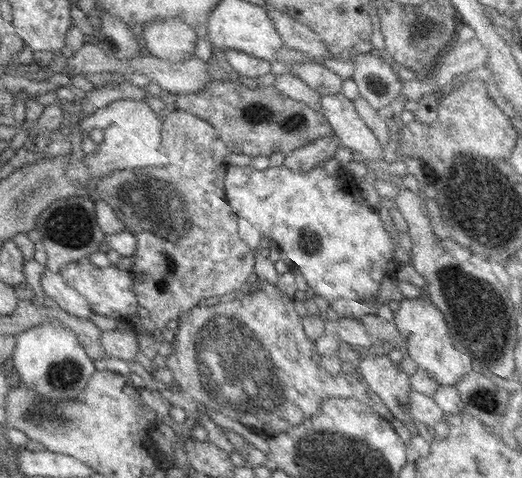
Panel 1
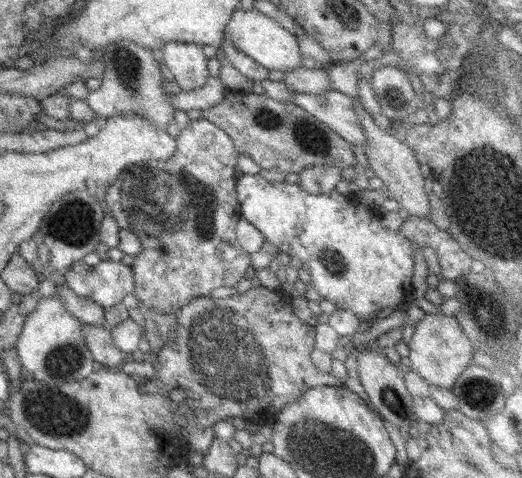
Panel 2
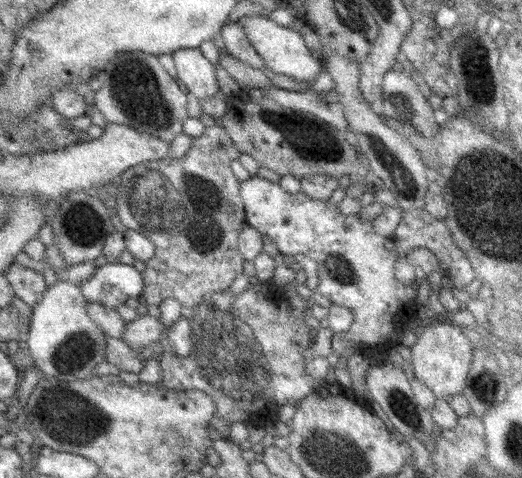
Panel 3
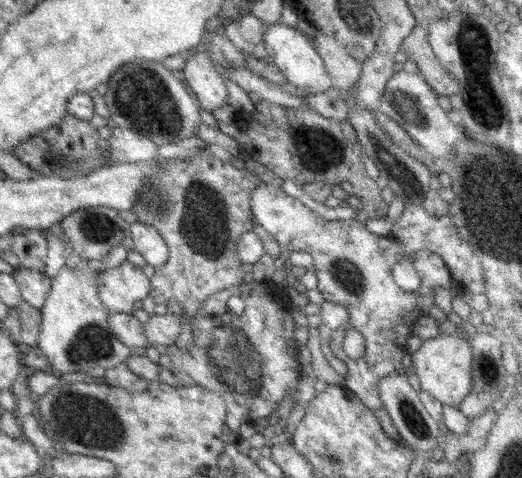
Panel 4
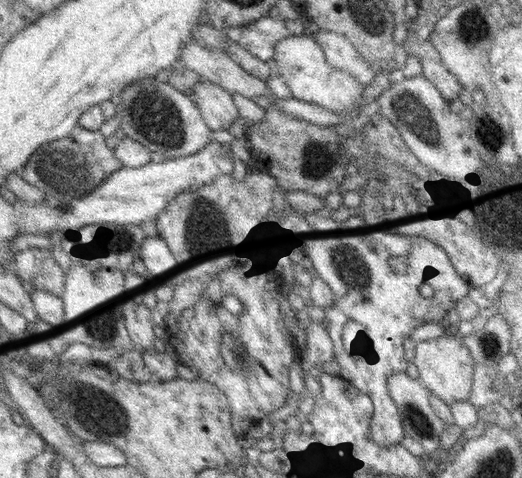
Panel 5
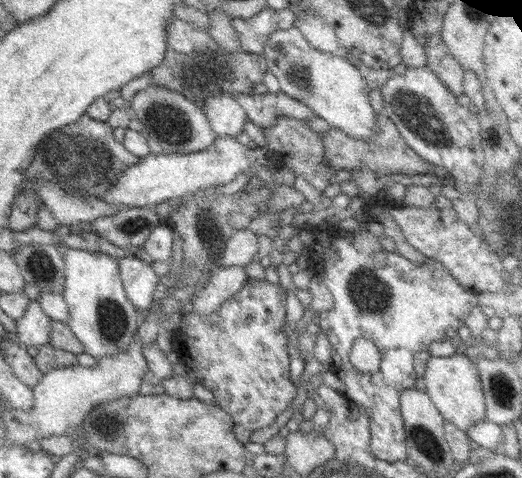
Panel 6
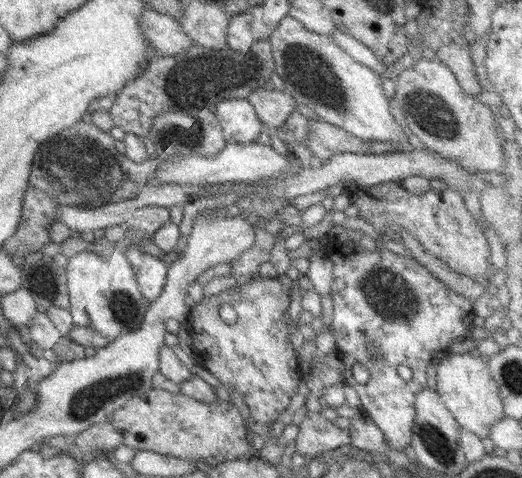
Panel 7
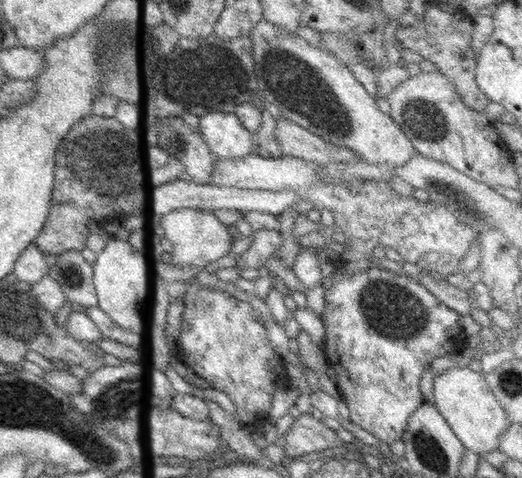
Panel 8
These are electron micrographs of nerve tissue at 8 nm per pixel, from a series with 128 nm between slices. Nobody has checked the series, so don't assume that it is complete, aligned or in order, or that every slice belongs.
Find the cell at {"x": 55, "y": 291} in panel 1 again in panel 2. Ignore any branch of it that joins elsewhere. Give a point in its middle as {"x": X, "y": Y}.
{"x": 90, "y": 313}

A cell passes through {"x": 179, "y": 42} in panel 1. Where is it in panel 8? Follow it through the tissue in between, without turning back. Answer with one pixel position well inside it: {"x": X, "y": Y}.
{"x": 229, "y": 140}

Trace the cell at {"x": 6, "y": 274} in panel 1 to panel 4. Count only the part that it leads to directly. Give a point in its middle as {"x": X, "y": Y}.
{"x": 34, "y": 286}

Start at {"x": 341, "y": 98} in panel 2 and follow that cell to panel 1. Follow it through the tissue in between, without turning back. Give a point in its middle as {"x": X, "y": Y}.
{"x": 353, "y": 133}

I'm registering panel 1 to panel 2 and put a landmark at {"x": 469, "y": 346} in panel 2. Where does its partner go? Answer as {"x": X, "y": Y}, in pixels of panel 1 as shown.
{"x": 460, "y": 340}

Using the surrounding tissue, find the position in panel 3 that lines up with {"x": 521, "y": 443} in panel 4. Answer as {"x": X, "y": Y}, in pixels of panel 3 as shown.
{"x": 521, "y": 443}

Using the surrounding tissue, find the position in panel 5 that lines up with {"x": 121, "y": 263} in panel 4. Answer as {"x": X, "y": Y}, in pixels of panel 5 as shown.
{"x": 126, "y": 279}

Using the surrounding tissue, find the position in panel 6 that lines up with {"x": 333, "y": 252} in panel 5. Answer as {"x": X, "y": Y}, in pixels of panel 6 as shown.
{"x": 341, "y": 270}

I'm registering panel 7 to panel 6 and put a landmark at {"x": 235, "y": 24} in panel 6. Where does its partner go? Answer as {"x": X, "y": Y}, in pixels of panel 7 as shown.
{"x": 230, "y": 31}

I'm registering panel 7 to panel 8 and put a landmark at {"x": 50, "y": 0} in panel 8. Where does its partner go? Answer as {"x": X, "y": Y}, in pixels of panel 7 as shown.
{"x": 38, "y": 7}

